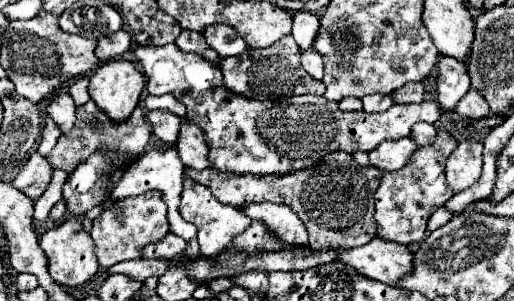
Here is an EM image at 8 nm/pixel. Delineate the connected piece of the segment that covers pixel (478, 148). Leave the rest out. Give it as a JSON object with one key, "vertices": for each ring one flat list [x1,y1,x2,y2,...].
{"vertices":[[460,141,446,163,446,179,454,193,470,187,482,173,482,141]]}

